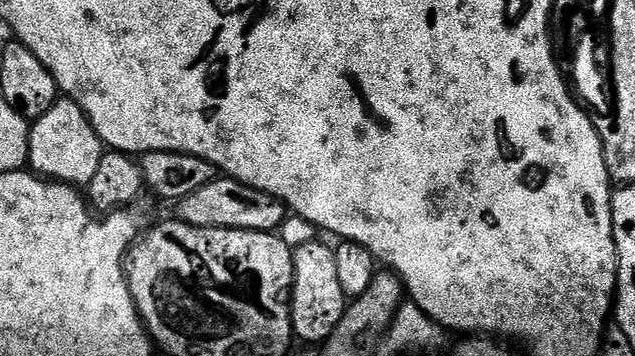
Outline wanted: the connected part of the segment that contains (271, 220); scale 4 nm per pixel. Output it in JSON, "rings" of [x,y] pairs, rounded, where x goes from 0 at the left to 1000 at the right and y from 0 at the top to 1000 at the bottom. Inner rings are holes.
{"rings":[[[353,492],[337,494],[335,508],[326,514],[326,525],[313,525],[313,537],[301,537],[301,548],[277,567],[276,587],[277,618],[301,638],[381,643],[403,654],[436,654],[452,607],[447,565]]]}

